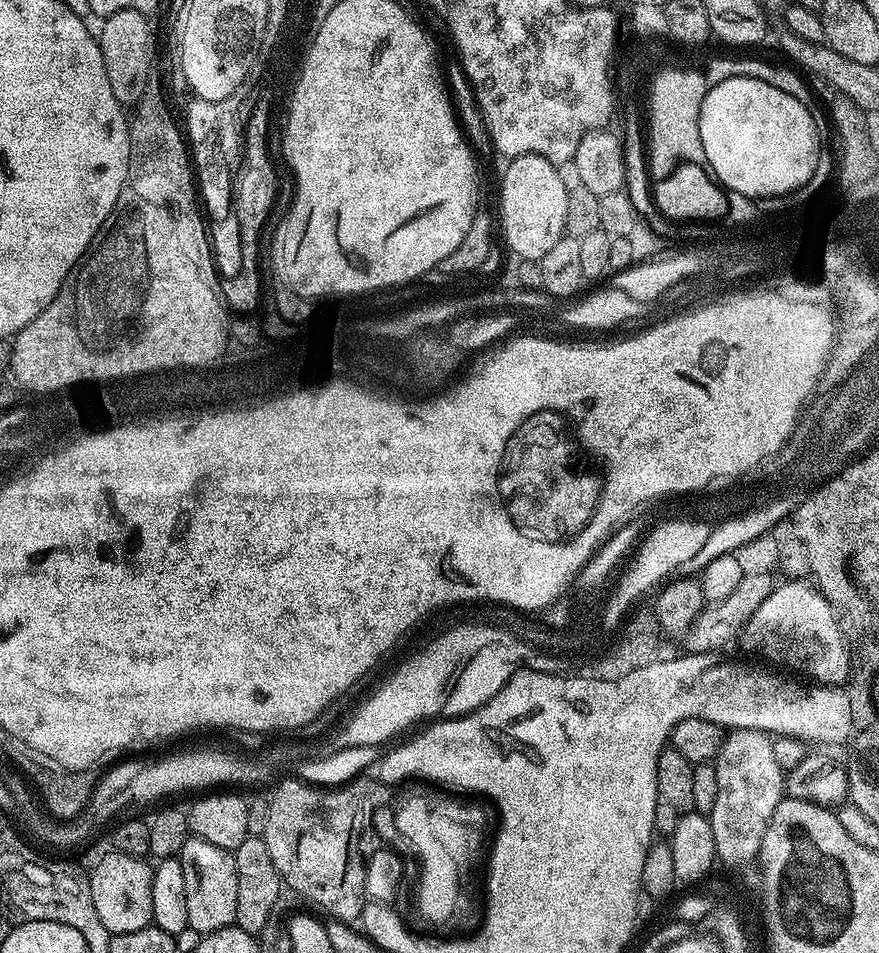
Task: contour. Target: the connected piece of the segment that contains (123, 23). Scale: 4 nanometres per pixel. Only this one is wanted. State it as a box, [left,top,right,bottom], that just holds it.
[98,10,156,106]

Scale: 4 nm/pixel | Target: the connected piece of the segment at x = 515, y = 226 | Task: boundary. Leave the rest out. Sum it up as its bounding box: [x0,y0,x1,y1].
[502,156,566,256]

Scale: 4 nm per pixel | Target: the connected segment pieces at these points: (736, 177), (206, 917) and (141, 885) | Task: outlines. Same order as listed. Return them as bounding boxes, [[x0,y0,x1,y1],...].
[[696,76,818,198],[178,835,238,934],[88,850,153,936]]

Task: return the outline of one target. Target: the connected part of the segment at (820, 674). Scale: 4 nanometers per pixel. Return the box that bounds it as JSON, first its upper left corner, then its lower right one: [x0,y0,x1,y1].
[742,578,847,680]

